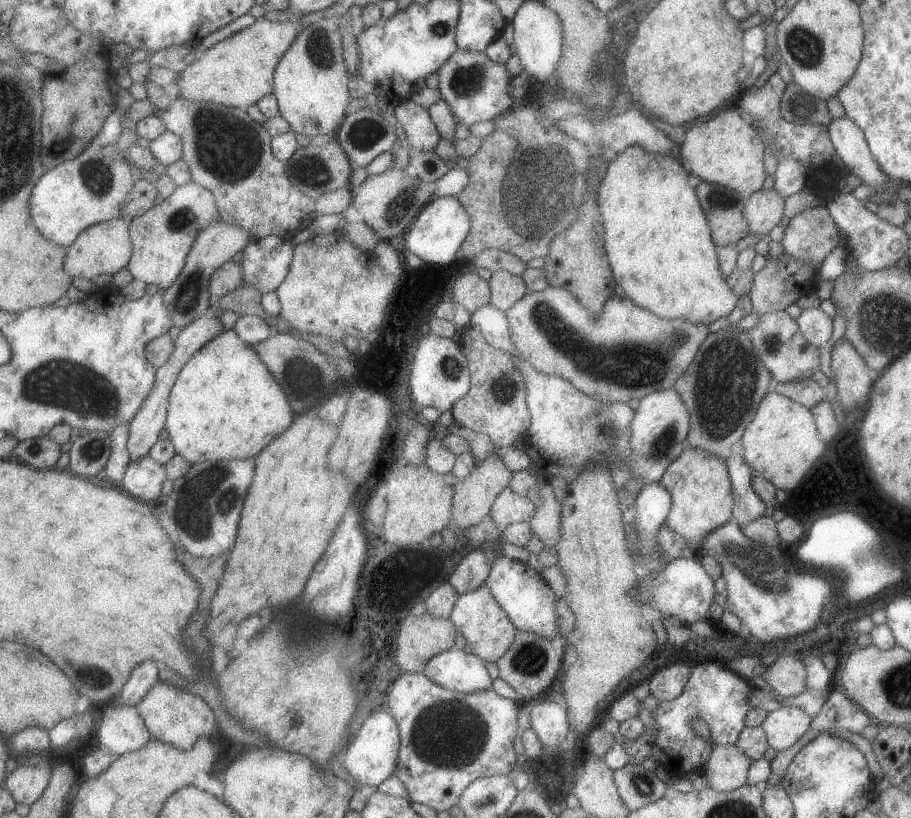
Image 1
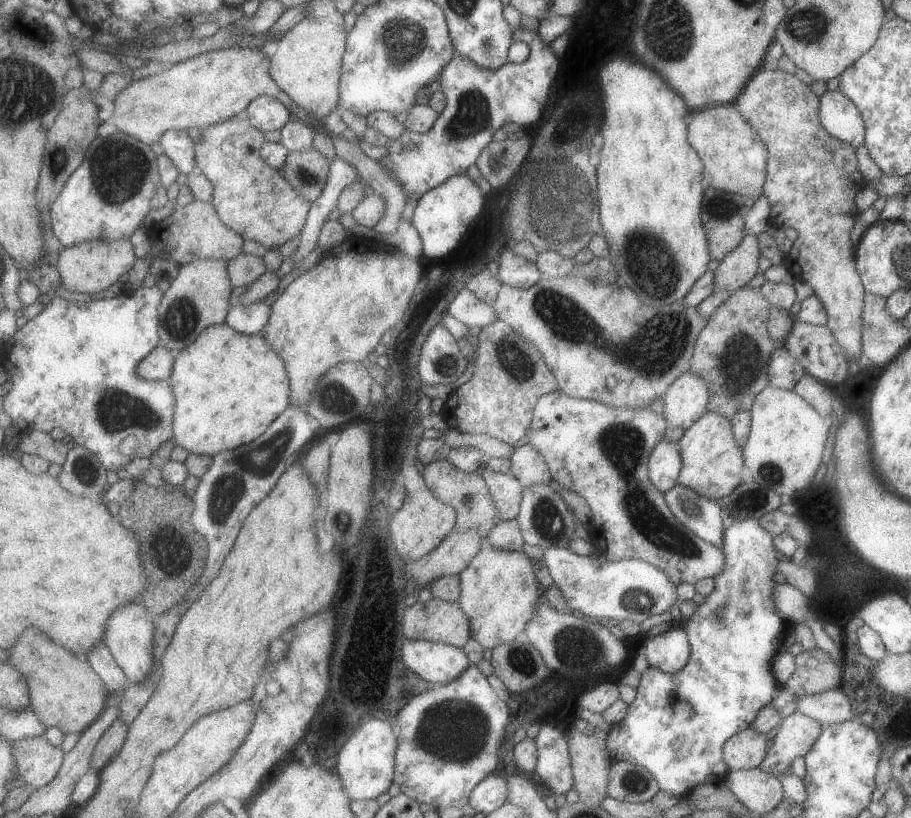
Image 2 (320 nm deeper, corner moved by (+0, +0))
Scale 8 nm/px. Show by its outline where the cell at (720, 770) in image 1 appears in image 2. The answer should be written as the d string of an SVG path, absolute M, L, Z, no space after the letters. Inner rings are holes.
M749 726L730 736L722 746L722 757L729 771L758 767L767 752L769 735Z

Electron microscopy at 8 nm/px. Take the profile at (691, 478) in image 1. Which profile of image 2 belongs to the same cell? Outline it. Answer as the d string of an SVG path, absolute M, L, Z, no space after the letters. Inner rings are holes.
M706 411L678 439L682 467L676 482L690 488L712 501L728 495L741 483L743 457L740 446L735 442L731 421L718 412Z

